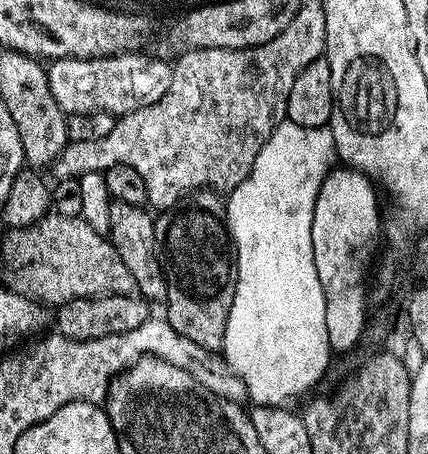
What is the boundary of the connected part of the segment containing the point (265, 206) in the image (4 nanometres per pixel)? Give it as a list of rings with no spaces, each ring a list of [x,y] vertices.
[[[285,119],[276,128],[274,135],[270,135],[270,139],[258,151],[258,159],[254,159],[254,167],[250,171],[250,175],[246,175],[246,179],[242,179],[242,183],[238,183],[238,187],[231,190],[226,197],[228,231],[234,246],[236,290],[230,307],[230,315],[226,319],[222,356],[228,362],[228,368],[242,379],[242,383],[248,392],[247,400],[249,402],[253,401],[251,404],[256,407],[266,405],[283,406],[288,403],[291,397],[296,397],[299,393],[314,388],[323,379],[324,372],[328,369],[330,350],[326,339],[326,299],[322,291],[322,283],[318,283],[318,271],[314,267],[314,247],[310,239],[310,231],[314,223],[314,203],[318,199],[318,191],[322,187],[326,175],[332,172],[336,160],[336,144],[332,138],[331,128],[298,127],[298,123]]]

